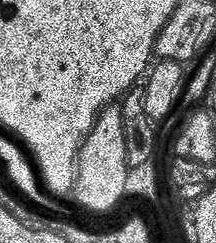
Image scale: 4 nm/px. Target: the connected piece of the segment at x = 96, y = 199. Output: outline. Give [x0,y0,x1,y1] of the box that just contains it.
[72,104,131,213]

